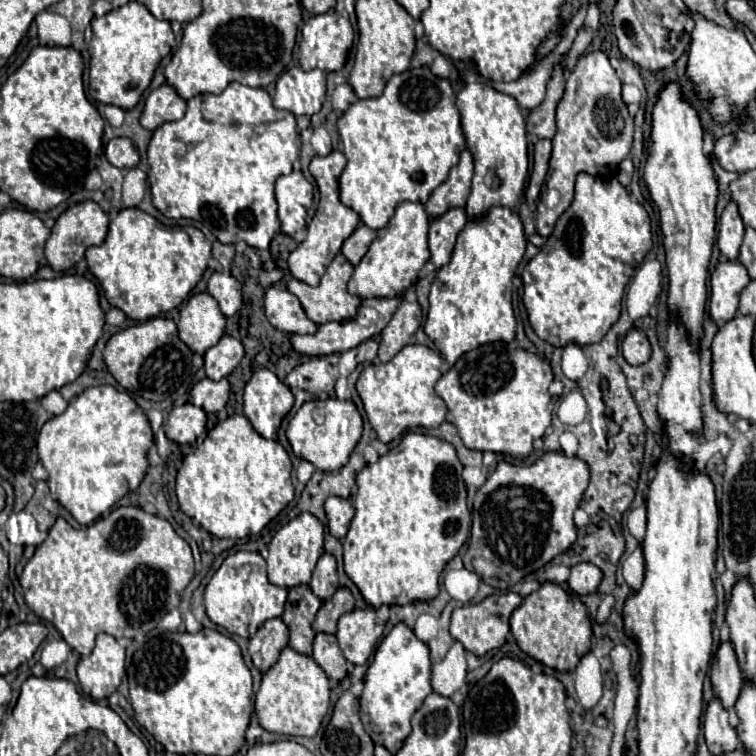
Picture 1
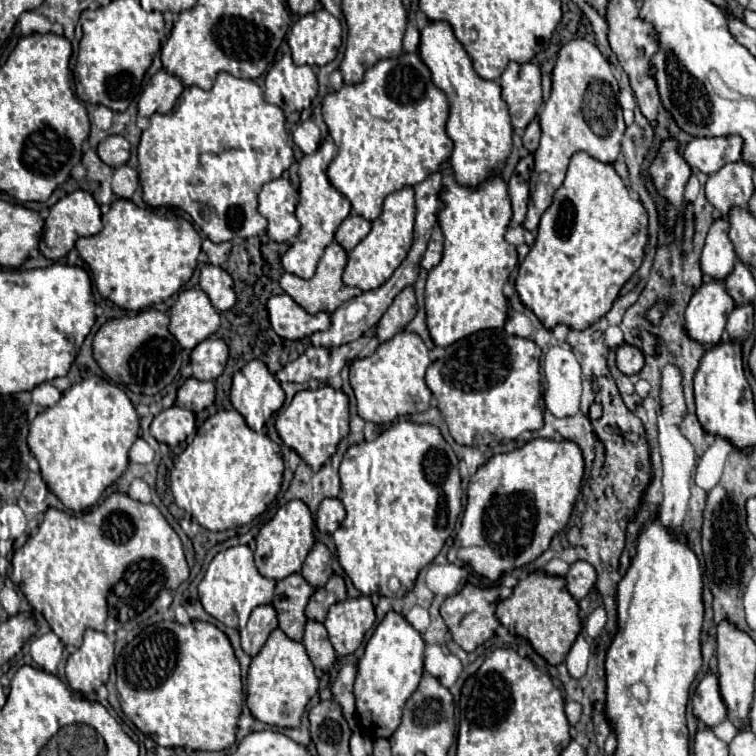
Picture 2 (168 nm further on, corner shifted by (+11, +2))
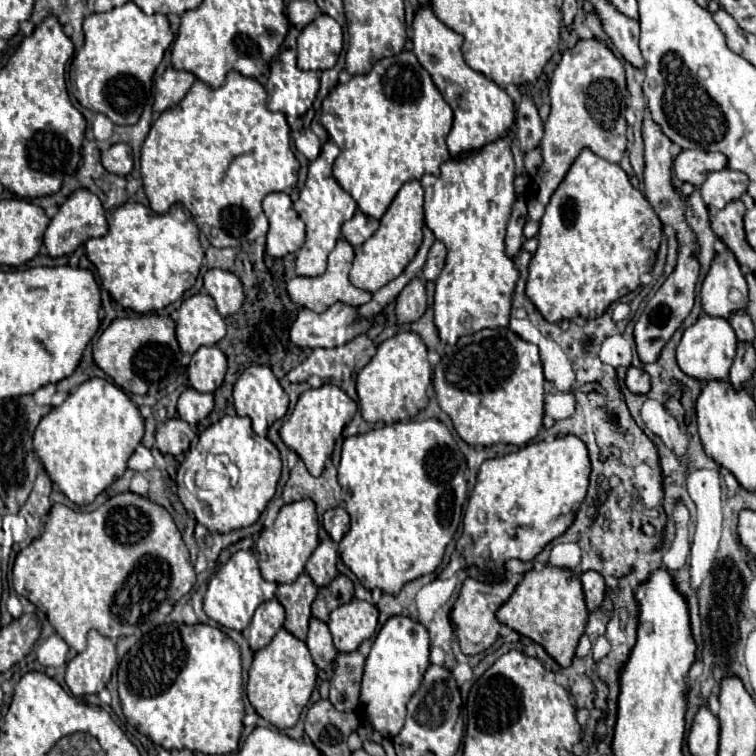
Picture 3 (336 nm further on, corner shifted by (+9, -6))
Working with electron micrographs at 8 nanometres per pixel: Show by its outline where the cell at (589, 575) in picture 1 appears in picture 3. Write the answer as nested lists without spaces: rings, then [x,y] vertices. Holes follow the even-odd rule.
[[[583,572],[581,574],[581,584],[583,584],[583,594],[585,594],[585,604],[587,608],[593,612],[595,608],[601,606],[603,602],[603,594],[605,594],[605,582],[603,576],[599,576],[599,572]]]

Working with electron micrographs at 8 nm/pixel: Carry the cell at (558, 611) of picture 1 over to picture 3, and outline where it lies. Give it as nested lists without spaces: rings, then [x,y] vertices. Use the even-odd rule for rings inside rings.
[[[549,564],[539,572],[529,570],[507,604],[503,604],[497,612],[497,620],[501,624],[541,644],[545,652],[563,668],[569,666],[575,656],[577,642],[585,632],[587,616],[589,610],[583,600],[583,586],[579,584],[579,578],[567,568],[555,568]]]

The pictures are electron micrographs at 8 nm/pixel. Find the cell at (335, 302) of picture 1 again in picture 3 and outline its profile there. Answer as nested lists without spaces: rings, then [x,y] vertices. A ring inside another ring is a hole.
[[[337,240],[337,246],[331,250],[329,254],[329,262],[327,262],[327,270],[325,274],[317,276],[317,278],[303,278],[303,276],[297,276],[293,280],[287,282],[287,292],[289,292],[289,298],[303,306],[303,308],[309,308],[313,312],[325,312],[329,306],[333,306],[335,302],[343,302],[347,306],[361,306],[361,304],[367,304],[371,300],[371,294],[365,292],[365,290],[359,290],[355,288],[351,282],[349,282],[349,270],[351,270],[351,262],[353,262],[353,248],[351,244],[347,244],[347,240]]]

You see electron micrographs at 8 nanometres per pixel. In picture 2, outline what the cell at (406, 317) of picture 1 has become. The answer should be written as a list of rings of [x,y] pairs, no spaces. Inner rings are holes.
[[[405,286],[393,300],[393,304],[387,308],[383,318],[377,326],[377,338],[381,342],[393,338],[397,332],[401,332],[417,314],[417,300],[413,286]]]

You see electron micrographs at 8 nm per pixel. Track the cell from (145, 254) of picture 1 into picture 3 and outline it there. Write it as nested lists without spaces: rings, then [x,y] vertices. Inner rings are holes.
[[[137,202],[119,206],[109,220],[107,236],[91,238],[85,244],[85,252],[111,298],[123,308],[141,314],[161,310],[179,300],[195,284],[203,262],[199,228],[181,206],[173,206],[165,214],[155,214]]]

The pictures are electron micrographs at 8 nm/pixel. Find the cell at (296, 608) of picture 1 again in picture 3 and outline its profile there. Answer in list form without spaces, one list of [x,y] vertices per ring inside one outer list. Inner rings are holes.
[[[301,574],[293,584],[281,584],[275,592],[275,600],[285,608],[283,628],[299,640],[307,638],[307,624],[315,596],[317,586],[307,574]]]

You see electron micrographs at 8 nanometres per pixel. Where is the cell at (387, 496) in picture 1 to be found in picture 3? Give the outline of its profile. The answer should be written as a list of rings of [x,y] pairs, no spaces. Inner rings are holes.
[[[423,420],[423,422],[395,422],[395,424],[387,424],[379,430],[371,430],[367,434],[357,434],[351,436],[343,442],[343,452],[341,452],[341,464],[339,464],[339,484],[343,488],[343,502],[345,502],[345,510],[351,516],[351,528],[349,532],[343,536],[343,540],[339,542],[339,552],[341,552],[341,560],[343,564],[357,576],[357,580],[365,586],[365,590],[383,590],[385,594],[397,596],[401,592],[401,588],[423,576],[423,574],[431,574],[443,560],[445,554],[445,546],[451,542],[453,534],[459,528],[461,516],[463,516],[463,504],[467,500],[467,480],[465,480],[465,470],[467,470],[467,462],[463,458],[463,454],[459,452],[451,432],[445,428],[445,424],[441,424],[439,420]]]

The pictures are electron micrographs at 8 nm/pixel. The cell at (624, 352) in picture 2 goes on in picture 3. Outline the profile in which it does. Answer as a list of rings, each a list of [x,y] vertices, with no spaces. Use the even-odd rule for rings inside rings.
[[[629,366],[627,376],[625,376],[625,384],[635,394],[647,394],[651,388],[649,386],[649,374],[643,368],[635,368],[635,366]]]

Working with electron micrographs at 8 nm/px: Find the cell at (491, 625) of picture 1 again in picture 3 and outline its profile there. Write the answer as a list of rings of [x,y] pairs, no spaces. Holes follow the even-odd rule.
[[[467,578],[463,582],[463,588],[461,588],[461,594],[451,610],[451,622],[455,626],[455,636],[461,644],[461,652],[467,654],[467,656],[473,656],[473,654],[481,654],[485,652],[499,636],[499,628],[501,624],[497,622],[495,618],[495,612],[509,600],[509,596],[513,594],[513,584],[511,582],[501,582],[501,584],[481,584],[477,580],[471,580]]]

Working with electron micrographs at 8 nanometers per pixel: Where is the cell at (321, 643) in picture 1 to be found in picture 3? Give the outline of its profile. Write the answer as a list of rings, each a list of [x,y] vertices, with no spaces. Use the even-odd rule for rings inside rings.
[[[311,618],[309,620],[309,634],[307,634],[307,648],[313,656],[313,662],[317,668],[325,670],[327,666],[331,666],[337,658],[337,648],[333,646],[331,640],[331,632],[327,628],[325,622]]]

